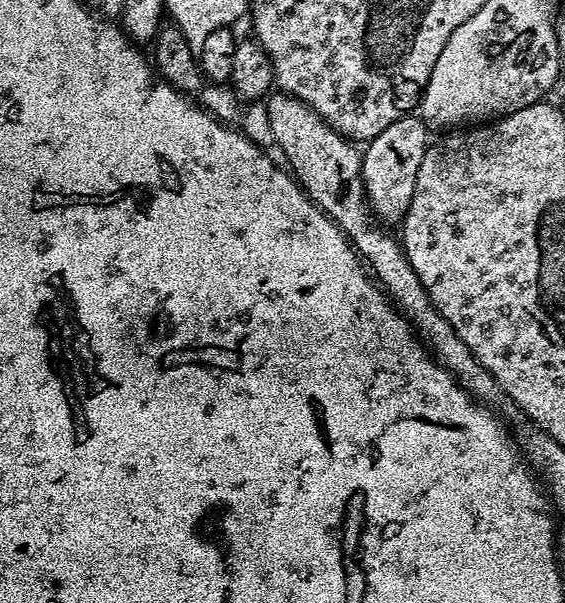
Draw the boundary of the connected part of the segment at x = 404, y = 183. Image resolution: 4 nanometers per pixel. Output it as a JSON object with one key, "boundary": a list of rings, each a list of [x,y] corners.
{"boundary":[[[407,115],[396,119],[392,127],[384,127],[384,131],[373,137],[362,153],[366,199],[374,216],[387,226],[397,226],[412,203],[412,191],[416,191],[416,171],[420,171],[420,163],[424,163],[426,154],[426,133],[428,126],[421,116]]]}

